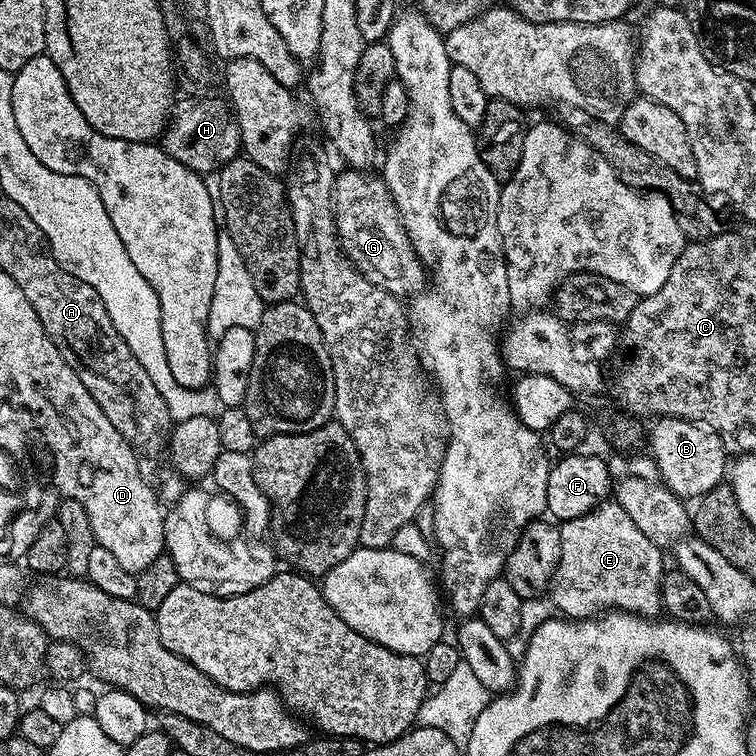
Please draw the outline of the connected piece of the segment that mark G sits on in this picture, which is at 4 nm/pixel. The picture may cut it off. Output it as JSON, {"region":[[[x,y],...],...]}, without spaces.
{"region":[[[342,170],[336,172],[336,181],[332,187],[332,211],[336,213],[336,233],[340,236],[340,247],[348,261],[363,274],[371,284],[377,284],[397,298],[411,298],[426,288],[426,269],[412,249],[410,238],[404,229],[402,218],[398,214],[396,204],[388,187],[379,175],[368,176],[364,170]]]}

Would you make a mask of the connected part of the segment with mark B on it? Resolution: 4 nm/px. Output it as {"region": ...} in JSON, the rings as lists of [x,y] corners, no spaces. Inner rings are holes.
{"region":[[[665,416],[657,419],[652,433],[647,433],[646,444],[652,451],[652,460],[660,471],[659,479],[665,488],[668,488],[684,502],[692,502],[704,496],[714,486],[718,486],[725,479],[724,443],[715,432],[705,425],[696,424],[693,420],[680,420],[676,416]]]}

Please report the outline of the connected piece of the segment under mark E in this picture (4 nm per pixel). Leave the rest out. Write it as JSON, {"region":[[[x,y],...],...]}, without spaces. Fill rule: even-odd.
{"region":[[[605,502],[582,518],[565,520],[559,525],[560,563],[550,581],[550,599],[568,618],[592,618],[609,610],[632,612],[635,616],[656,618],[661,615],[664,603],[660,583],[664,581],[666,565],[662,548],[650,542],[642,531],[634,526],[633,519],[622,506]]]}

